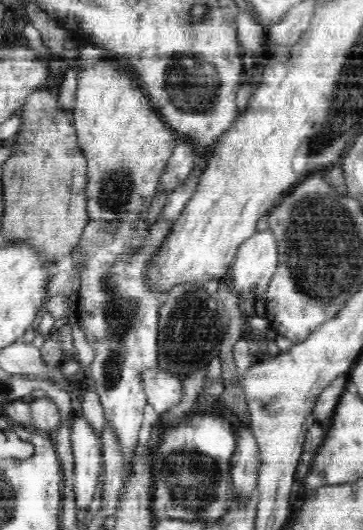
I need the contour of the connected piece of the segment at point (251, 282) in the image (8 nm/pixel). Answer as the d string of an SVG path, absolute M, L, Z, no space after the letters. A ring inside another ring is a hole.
M270 229L252 235L236 254L232 267L232 285L236 295L259 294L264 295L278 265L278 247L276 236Z

